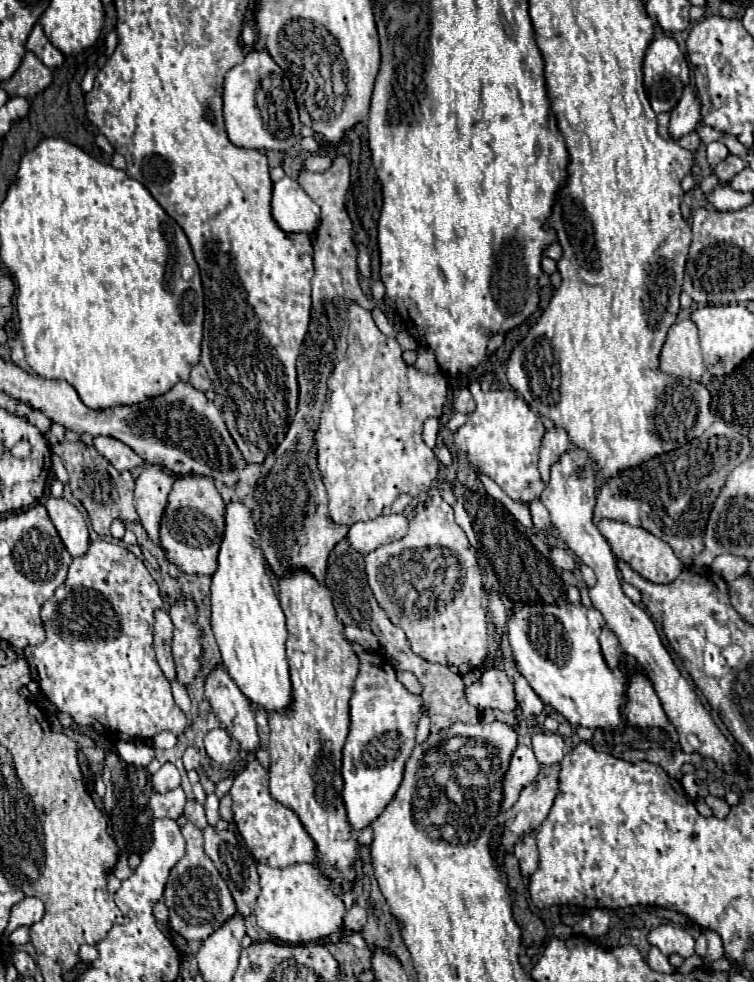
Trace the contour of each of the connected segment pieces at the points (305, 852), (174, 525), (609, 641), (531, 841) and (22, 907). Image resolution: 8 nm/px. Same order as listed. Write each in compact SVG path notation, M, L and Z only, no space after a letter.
M258 759L250 761L246 769L240 775L236 775L230 789L230 797L232 797L234 823L256 861L266 863L270 867L288 867L294 863L318 861L316 845L312 837L306 833L306 829L302 827L298 815L292 809L278 803L276 799L272 799L268 791L268 773L258 763Z
M178 477L170 491L160 529L160 541L168 559L186 573L214 575L224 537L224 513L226 503L210 477Z
M606 627L602 629L602 635L600 635L600 647L602 647L602 655L604 655L604 661L610 669L616 669L618 663L620 663L620 655L622 655L622 649L618 647L618 639L612 631L606 631Z
M524 835L516 847L514 847L514 855L520 861L520 871L522 875L530 877L536 869L538 869L538 847L536 847L536 839L534 835Z
M26 897L22 899L20 903L16 903L12 907L12 913L10 913L10 923L6 927L8 933L12 933L14 929L22 927L22 925L34 925L38 923L40 919L44 917L44 903L36 897Z

